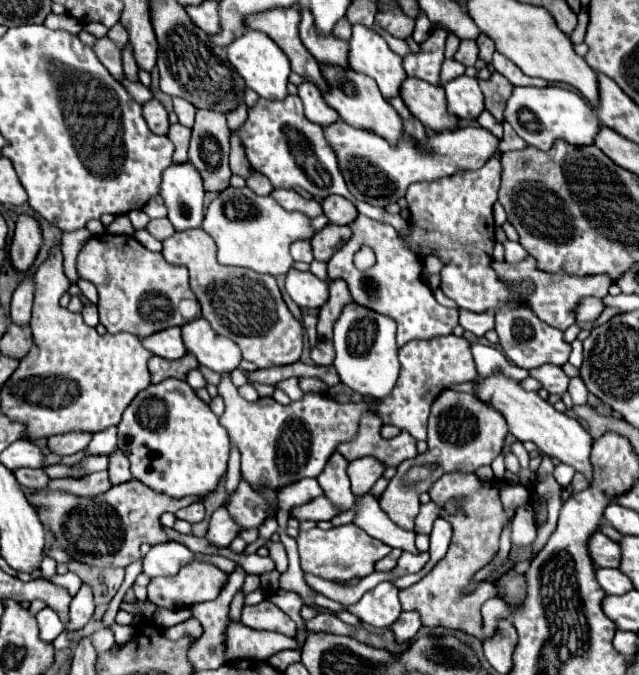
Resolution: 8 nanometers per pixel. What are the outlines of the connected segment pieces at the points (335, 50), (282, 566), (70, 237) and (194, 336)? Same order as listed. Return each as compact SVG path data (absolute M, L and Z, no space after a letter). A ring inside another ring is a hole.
M308 9L302 11L302 23L300 23L300 39L304 47L316 57L320 65L336 65L342 69L348 69L348 43L328 35L320 37L316 31L312 31L312 15L308 15Z
M268 539L264 545L266 545L266 549L270 551L270 559L276 563L276 571L284 573L284 571L288 569L288 557L286 557L286 549L284 549L282 541L274 543L272 539Z
M80 229L80 231L74 231L74 233L62 233L64 273L68 275L68 279L72 283L78 281L78 275L76 275L76 255L78 255L78 249L86 243L88 237L92 237L92 233L88 229Z
M204 317L188 321L180 329L186 349L196 355L200 365L206 365L216 373L224 373L234 371L242 361L242 353L236 343L218 335Z

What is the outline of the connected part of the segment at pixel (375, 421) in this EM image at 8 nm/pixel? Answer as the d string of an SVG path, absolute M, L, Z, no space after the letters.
M368 413L360 421L358 439L352 439L348 443L342 443L336 451L340 451L348 461L360 459L360 457L374 457L386 467L396 467L406 459L412 459L418 455L416 451L416 439L402 431L400 435L392 439L384 439L380 435L382 421L380 417Z

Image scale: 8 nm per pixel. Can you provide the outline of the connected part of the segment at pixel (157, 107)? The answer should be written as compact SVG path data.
M156 99L148 101L142 109L144 109L144 119L146 119L150 131L156 133L156 135L166 135L166 133L168 133L166 109L164 109Z

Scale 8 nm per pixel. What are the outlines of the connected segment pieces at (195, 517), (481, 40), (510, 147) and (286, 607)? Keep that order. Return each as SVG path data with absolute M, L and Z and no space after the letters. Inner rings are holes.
M192 503L192 505L184 507L184 509L180 509L176 513L176 517L178 519L184 519L188 523L198 523L198 521L204 519L204 505L202 503Z
M480 33L478 39L476 39L476 43L478 43L478 47L480 47L480 57L490 63L490 57L492 57L492 53L494 53L494 41L492 41L488 35Z
M504 121L504 137L500 141L500 151L516 151L516 149L524 149L528 147L528 143Z
M278 589L278 591L274 591L272 595L270 595L270 599L284 611L284 613L288 613L297 626L297 634L296 639L302 647L307 637L307 632L304 631L304 620L300 616L300 609L302 609L302 597L298 595L298 593L294 593L294 591L284 591L284 589Z

